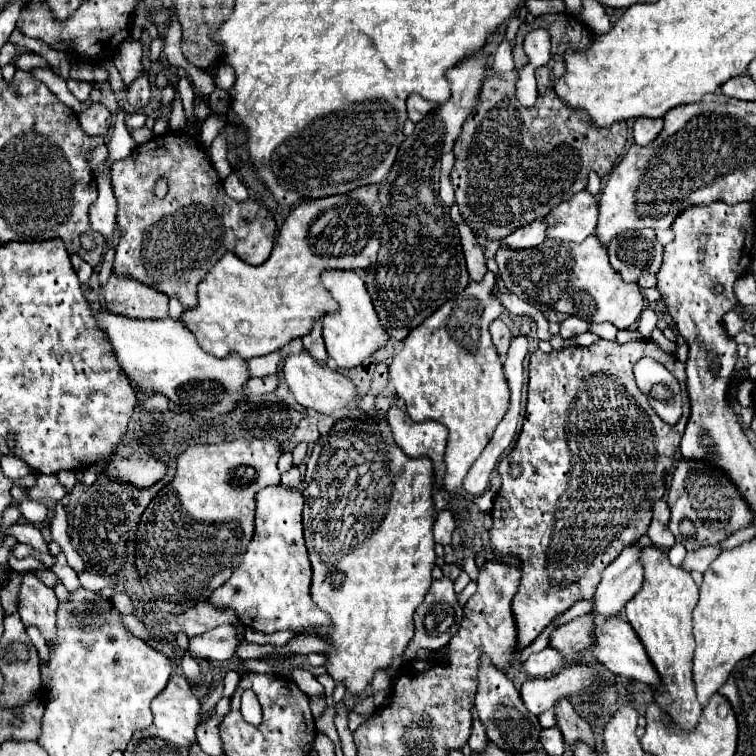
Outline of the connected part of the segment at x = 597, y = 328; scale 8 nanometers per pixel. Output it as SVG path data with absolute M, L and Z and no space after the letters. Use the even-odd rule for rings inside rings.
M591 324L589 326L589 332L593 332L593 334L597 334L597 336L601 336L601 338L605 338L605 340L613 340L615 338L615 334L617 334L617 328L613 328L613 324Z

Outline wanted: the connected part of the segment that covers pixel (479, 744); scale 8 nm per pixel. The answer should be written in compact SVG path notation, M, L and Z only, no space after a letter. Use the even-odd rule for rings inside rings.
M473 708L473 728L471 728L471 738L469 738L469 746L473 752L477 750L485 750L487 746L487 736L485 736L485 726L481 724L479 716L477 716L477 710Z

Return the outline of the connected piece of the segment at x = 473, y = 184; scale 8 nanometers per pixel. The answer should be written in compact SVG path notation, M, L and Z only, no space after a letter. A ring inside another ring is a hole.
M545 14L539 16L531 24L521 24L519 32L515 36L515 48L513 48L513 60L515 70L491 76L483 84L481 100L477 110L465 120L463 130L457 138L457 144L453 148L457 160L451 170L451 184L457 196L459 214L463 216L465 224L473 228L477 236L489 238L489 240L503 240L509 236L509 232L533 222L545 218L545 212L561 204L561 200L569 200L573 194L581 192L587 186L587 176L591 170L595 170L599 176L605 176L615 166L617 158L623 154L625 140L627 140L627 126L625 122L611 124L609 128L593 128L581 112L573 112L557 100L557 94L551 88L551 82L563 76L563 52L567 46L571 48L585 48L591 44L591 32L571 14ZM537 26L545 26L551 36L551 60L545 66L539 66L535 70L537 78L537 102L533 108L525 108L515 98L515 78L517 70L529 62L527 54L523 52L523 38L527 32L531 32Z

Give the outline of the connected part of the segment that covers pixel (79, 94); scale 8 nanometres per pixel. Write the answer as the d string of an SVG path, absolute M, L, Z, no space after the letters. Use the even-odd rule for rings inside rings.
M67 80L67 86L71 90L71 94L79 100L87 100L89 94L91 94L91 84L89 82L75 82L75 80Z

